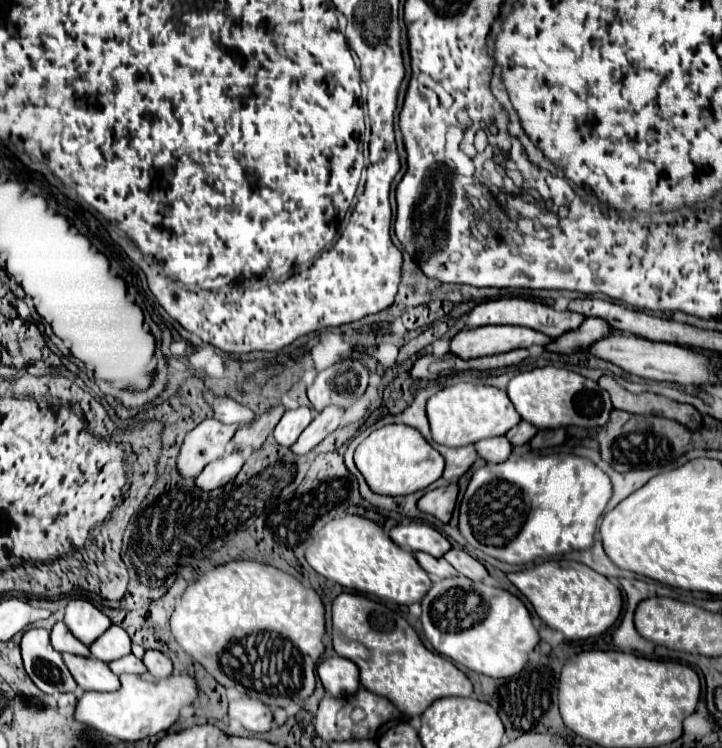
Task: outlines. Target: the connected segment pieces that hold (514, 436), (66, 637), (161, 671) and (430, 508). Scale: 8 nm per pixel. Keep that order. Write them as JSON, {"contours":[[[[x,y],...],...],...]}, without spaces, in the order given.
{"contours":[[[[521,420],[517,426],[513,426],[505,436],[507,440],[513,444],[513,446],[523,446],[525,442],[529,442],[533,436],[535,436],[537,428],[525,420]]],[[[57,622],[55,626],[53,626],[53,630],[51,630],[51,644],[53,644],[53,648],[57,650],[57,652],[69,652],[69,654],[75,654],[75,656],[83,656],[83,658],[87,658],[87,656],[91,656],[91,652],[89,652],[89,648],[85,646],[85,644],[81,644],[71,632],[69,632],[69,628],[63,624],[63,622]]],[[[147,650],[145,656],[143,656],[143,664],[145,664],[147,672],[155,678],[165,678],[165,676],[173,674],[171,660],[165,654],[157,652],[157,650]]],[[[449,484],[449,486],[429,490],[419,498],[417,506],[421,512],[427,512],[427,514],[435,516],[437,520],[449,522],[453,508],[455,508],[455,502],[457,502],[457,490],[459,490],[457,484]]]]}

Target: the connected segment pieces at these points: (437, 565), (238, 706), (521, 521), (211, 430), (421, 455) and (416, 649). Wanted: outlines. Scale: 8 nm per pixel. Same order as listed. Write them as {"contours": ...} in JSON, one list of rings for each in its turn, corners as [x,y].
{"contours":[[[[415,552],[413,554],[415,560],[419,562],[419,566],[427,572],[427,574],[433,574],[437,578],[451,578],[451,576],[457,576],[457,570],[451,568],[451,564],[443,558],[435,558],[431,554],[425,554],[425,552]]],[[[249,698],[229,702],[227,714],[231,720],[239,720],[249,732],[267,732],[273,722],[271,710],[261,702],[251,702]]],[[[511,456],[501,464],[485,464],[473,472],[459,508],[459,530],[473,548],[507,564],[527,564],[537,558],[587,550],[593,546],[597,518],[603,514],[611,498],[611,490],[609,476],[605,476],[597,464],[585,460],[583,456]]],[[[217,418],[205,420],[195,426],[179,452],[177,468],[183,476],[199,476],[199,472],[213,460],[221,458],[229,448],[237,432],[237,424],[223,424]]],[[[387,424],[373,430],[355,450],[355,466],[377,494],[401,496],[427,488],[443,474],[441,454],[415,430],[405,424]]],[[[343,592],[333,600],[331,610],[335,652],[357,664],[363,688],[389,698],[409,718],[421,716],[437,698],[473,694],[467,676],[447,658],[427,650],[407,620],[381,602]]]]}

